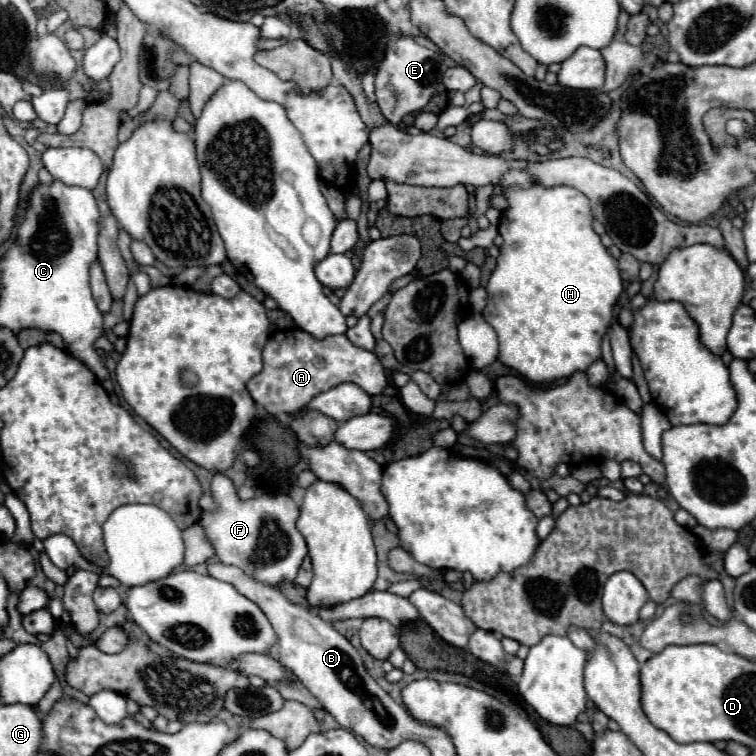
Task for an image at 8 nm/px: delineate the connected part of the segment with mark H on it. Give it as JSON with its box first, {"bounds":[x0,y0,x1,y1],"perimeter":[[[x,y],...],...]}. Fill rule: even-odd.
{"bounds":[483,171,623,385],"perimeter":[[[509,171],[503,175],[503,185],[507,187],[503,193],[509,199],[509,209],[503,211],[501,215],[501,223],[499,223],[499,233],[503,235],[505,243],[501,247],[501,255],[497,257],[497,267],[491,273],[489,285],[487,285],[487,307],[483,309],[483,317],[485,321],[495,329],[497,339],[499,339],[499,361],[511,369],[515,369],[521,377],[525,377],[531,383],[543,385],[543,383],[551,383],[555,379],[563,379],[569,377],[577,371],[587,371],[587,367],[601,359],[601,337],[607,331],[607,327],[613,321],[613,307],[623,291],[623,283],[621,283],[621,275],[619,275],[619,267],[617,267],[617,259],[613,259],[609,255],[609,251],[603,247],[599,235],[593,231],[591,223],[593,223],[593,215],[589,211],[589,199],[585,199],[585,195],[581,195],[581,191],[573,189],[573,187],[553,187],[553,189],[545,189],[539,183],[533,183],[529,179],[527,171]]]}

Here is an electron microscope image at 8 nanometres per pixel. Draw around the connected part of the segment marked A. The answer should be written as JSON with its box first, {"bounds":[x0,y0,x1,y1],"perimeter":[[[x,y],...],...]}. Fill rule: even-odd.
{"bounds":[247,329,389,417],"perimeter":[[[289,329],[275,331],[269,337],[263,349],[263,371],[249,379],[247,391],[267,413],[281,417],[289,411],[301,411],[315,395],[339,383],[357,383],[369,391],[369,395],[379,395],[387,387],[389,379],[377,355],[353,345],[345,335],[327,335],[323,339],[315,339],[301,329]]]}

